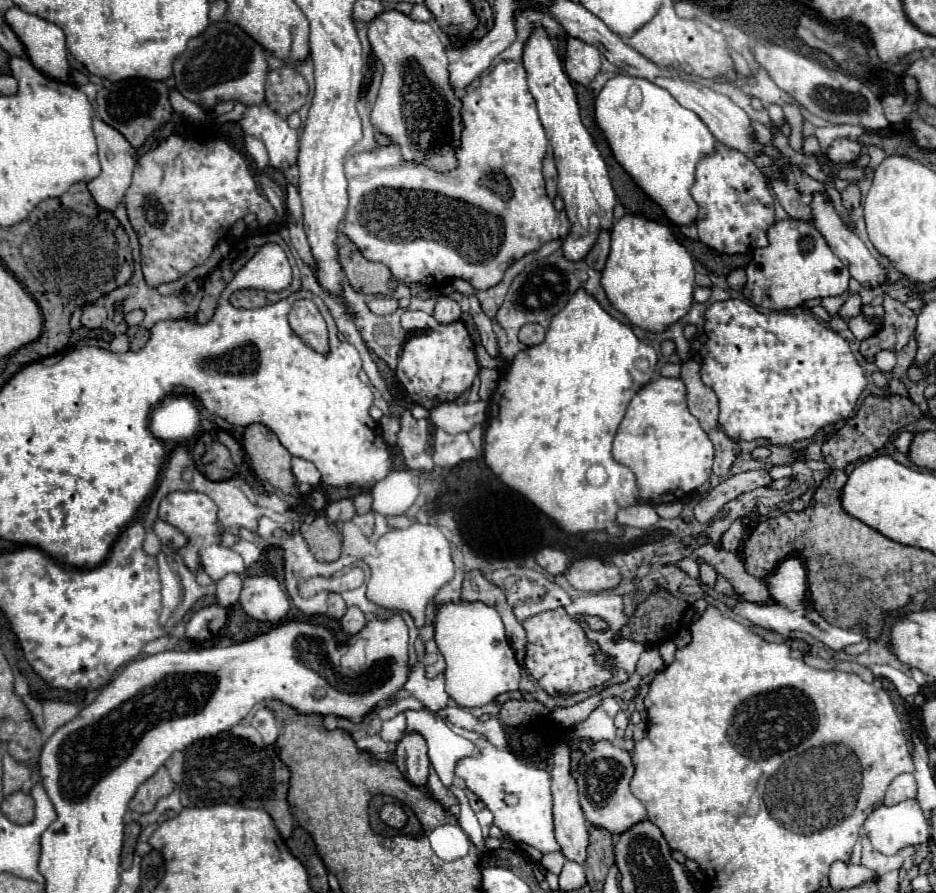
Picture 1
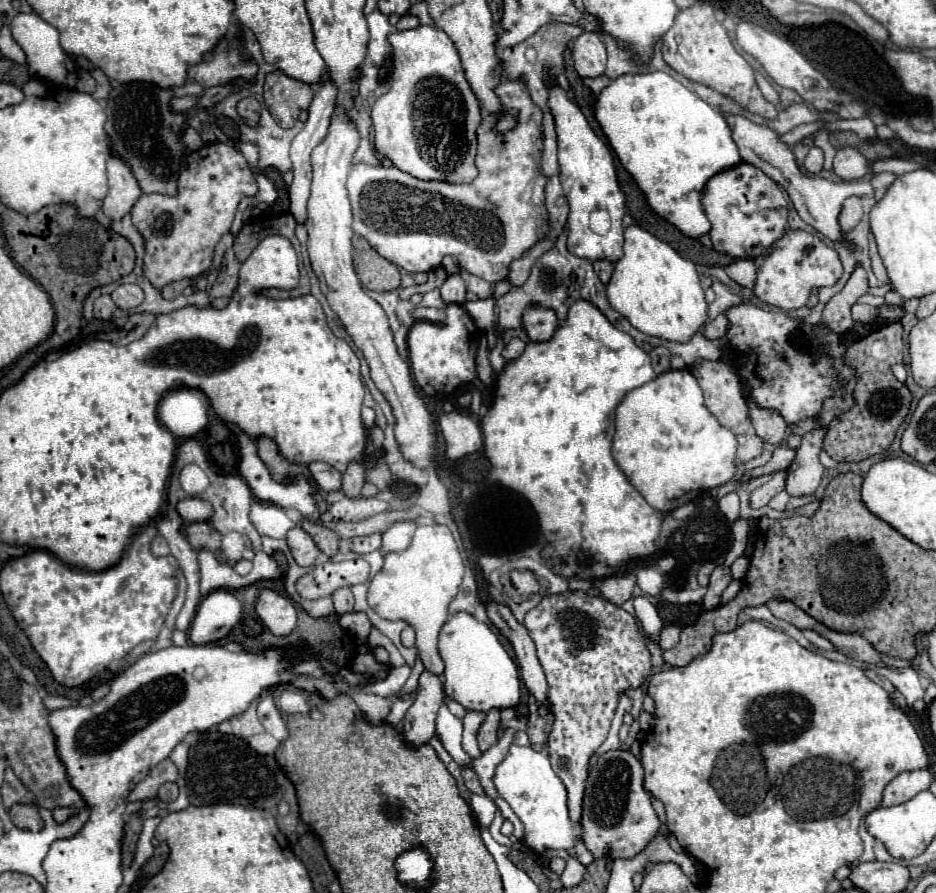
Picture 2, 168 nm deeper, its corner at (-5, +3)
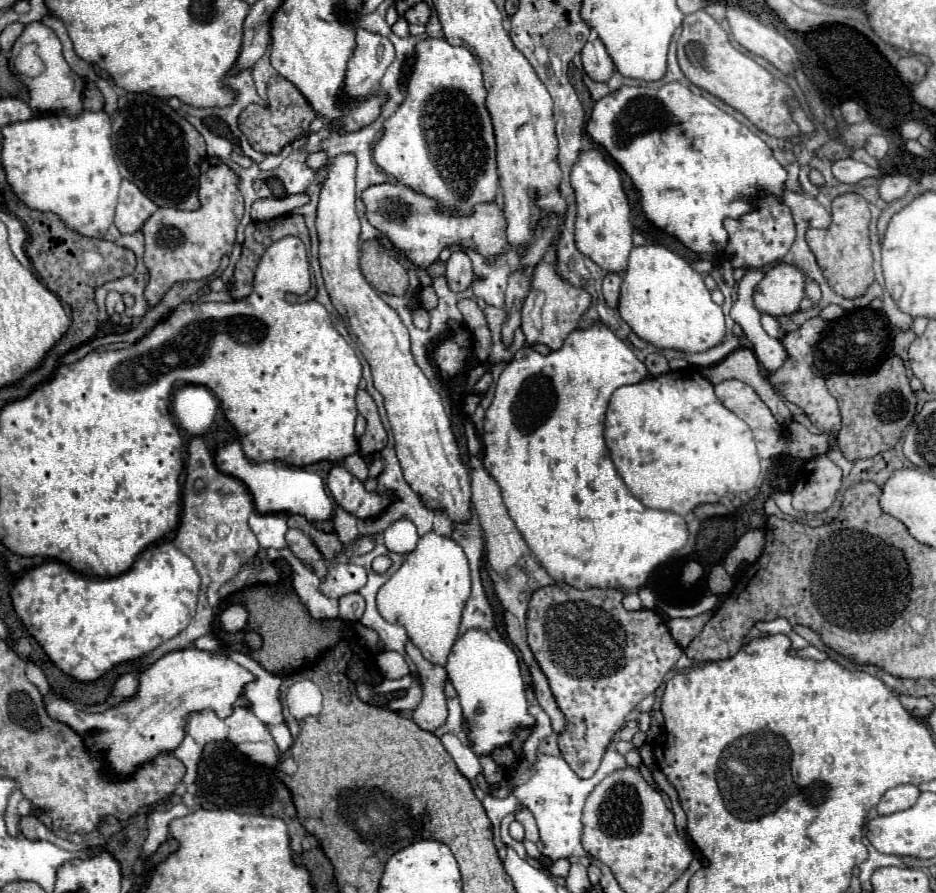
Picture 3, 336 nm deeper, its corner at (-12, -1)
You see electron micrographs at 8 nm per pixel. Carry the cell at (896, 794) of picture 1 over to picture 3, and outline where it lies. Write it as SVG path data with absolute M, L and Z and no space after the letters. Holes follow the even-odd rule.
M902 784L896 786L892 790L888 790L880 804L878 804L878 814L894 814L894 812L902 812L908 810L910 806L916 804L916 798L920 796L920 788L914 784Z

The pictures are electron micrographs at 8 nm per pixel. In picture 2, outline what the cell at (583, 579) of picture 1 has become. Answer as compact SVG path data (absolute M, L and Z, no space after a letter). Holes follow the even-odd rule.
M617 574L613 578L605 578L605 580L597 580L593 582L595 588L601 590L603 598L607 598L609 602L613 602L615 606L621 606L623 602L627 602L633 594L633 586L635 586L635 574Z

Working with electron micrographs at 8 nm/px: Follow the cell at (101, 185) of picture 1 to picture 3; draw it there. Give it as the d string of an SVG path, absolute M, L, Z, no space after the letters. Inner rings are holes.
M122 180L120 198L114 216L114 224L122 234L134 234L136 230L140 230L146 218L156 210L158 206L136 184Z

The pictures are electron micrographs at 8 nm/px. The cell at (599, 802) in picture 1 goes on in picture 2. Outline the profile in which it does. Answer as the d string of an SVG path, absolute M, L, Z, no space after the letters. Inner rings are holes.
M613 750L595 760L587 778L579 826L579 838L595 858L633 858L657 836L661 822L643 788L643 766L631 752Z

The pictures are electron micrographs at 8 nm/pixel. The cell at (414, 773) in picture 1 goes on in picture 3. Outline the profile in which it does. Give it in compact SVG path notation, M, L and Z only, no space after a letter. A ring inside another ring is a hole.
M410 640L406 646L406 652L412 658L412 662L418 666L420 680L422 680L422 702L412 712L412 720L422 730L434 732L446 722L446 716L448 716L446 694L444 694L444 684L448 682L448 674L442 666L430 664Z

